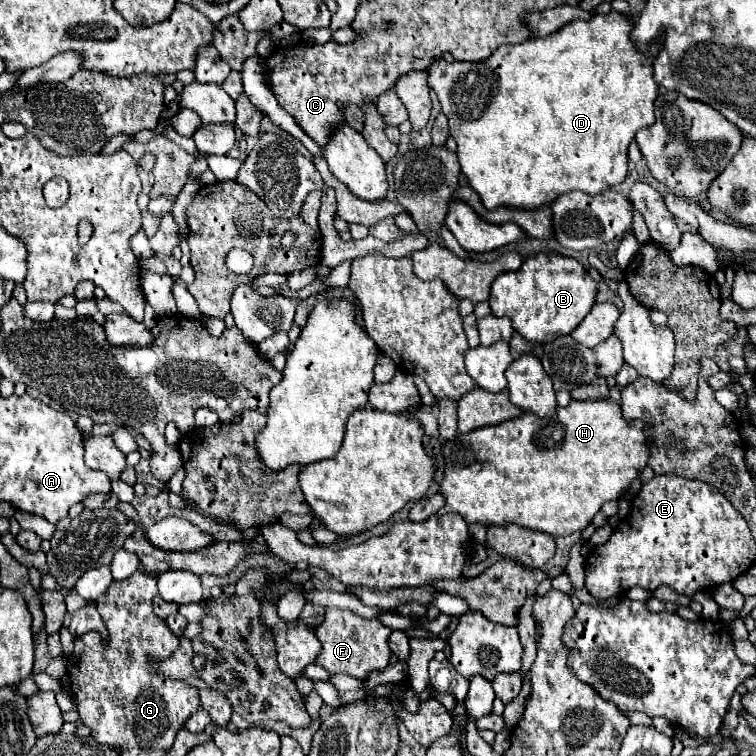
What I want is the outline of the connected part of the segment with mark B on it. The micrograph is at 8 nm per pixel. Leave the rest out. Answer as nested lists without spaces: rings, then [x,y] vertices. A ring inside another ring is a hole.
[[[541,252],[527,258],[519,270],[497,276],[491,286],[491,312],[495,316],[509,316],[513,328],[529,342],[551,342],[559,336],[571,334],[587,312],[593,308],[597,296],[597,282],[587,274],[585,266],[575,258],[557,252]]]

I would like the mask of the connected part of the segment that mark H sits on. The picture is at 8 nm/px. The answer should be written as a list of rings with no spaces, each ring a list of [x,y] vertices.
[[[605,398],[605,400],[571,400],[567,408],[557,408],[557,418],[551,420],[551,422],[543,422],[535,414],[523,412],[519,418],[501,422],[497,426],[485,426],[485,428],[473,430],[469,434],[459,434],[453,440],[447,440],[443,444],[445,480],[439,486],[439,492],[445,496],[447,502],[441,508],[441,514],[445,514],[445,512],[461,514],[467,524],[475,524],[475,522],[485,524],[485,526],[489,526],[489,524],[501,524],[501,526],[505,526],[505,524],[519,524],[519,526],[525,526],[525,528],[531,528],[531,530],[547,532],[551,536],[567,536],[571,532],[581,532],[581,530],[585,530],[591,524],[593,516],[601,510],[601,506],[605,502],[619,500],[623,496],[623,492],[629,488],[631,480],[637,478],[641,474],[641,470],[647,466],[647,462],[649,462],[649,448],[651,448],[651,442],[647,438],[647,428],[649,426],[647,424],[639,424],[639,420],[625,420],[621,416],[621,406],[617,402],[613,402],[611,398]]]

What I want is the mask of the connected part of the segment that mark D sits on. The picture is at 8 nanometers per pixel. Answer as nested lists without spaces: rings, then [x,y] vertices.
[[[615,10],[607,14],[597,14],[591,20],[575,20],[565,24],[565,28],[559,28],[555,34],[545,38],[529,38],[515,46],[501,46],[497,48],[485,62],[445,62],[435,60],[425,72],[427,72],[427,84],[435,90],[443,112],[449,118],[449,130],[451,136],[457,142],[457,158],[461,164],[461,172],[467,176],[471,188],[481,196],[481,202],[485,208],[493,210],[499,206],[507,208],[541,208],[547,206],[549,200],[555,200],[557,196],[573,190],[581,190],[585,194],[599,194],[601,190],[609,190],[615,184],[621,184],[627,176],[627,148],[635,140],[637,130],[653,126],[655,114],[653,114],[653,102],[659,94],[659,86],[653,78],[653,60],[657,52],[661,52],[663,40],[651,42],[651,48],[647,54],[643,54],[631,40],[631,32],[635,28],[635,22]]]

